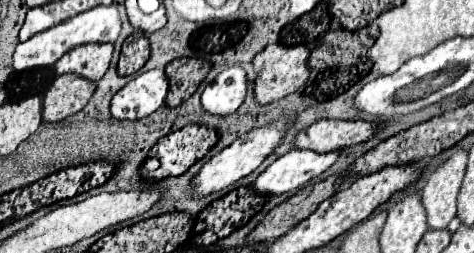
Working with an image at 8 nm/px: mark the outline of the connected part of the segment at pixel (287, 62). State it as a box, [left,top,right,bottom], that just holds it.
[254,46,310,104]

